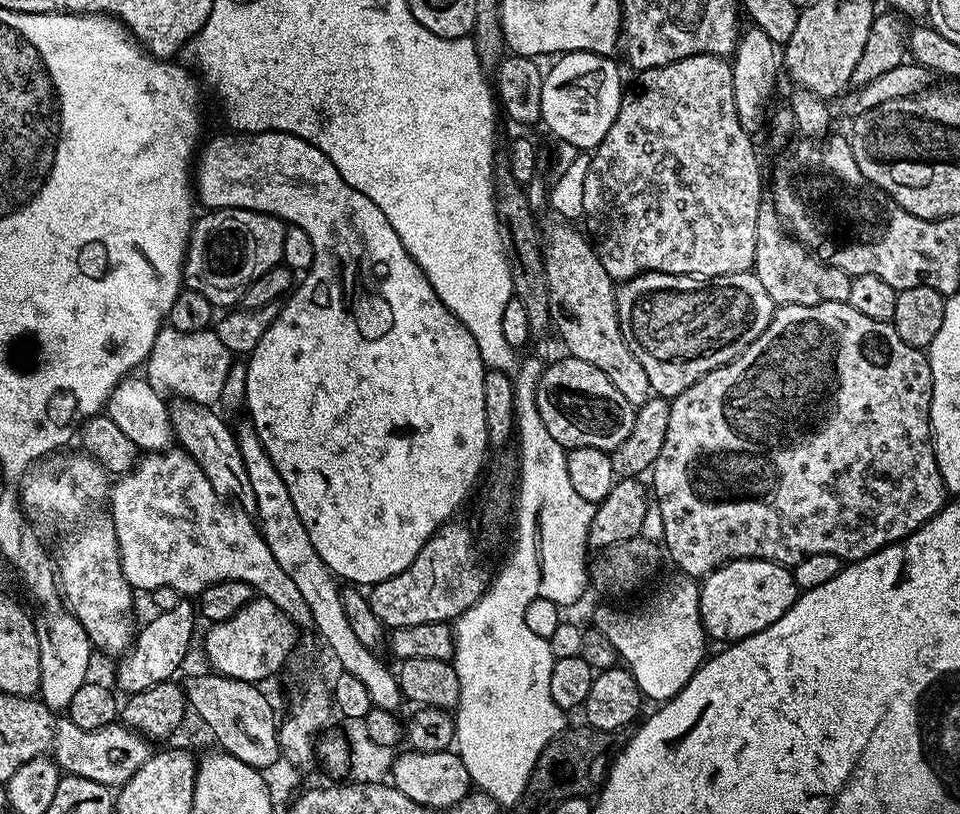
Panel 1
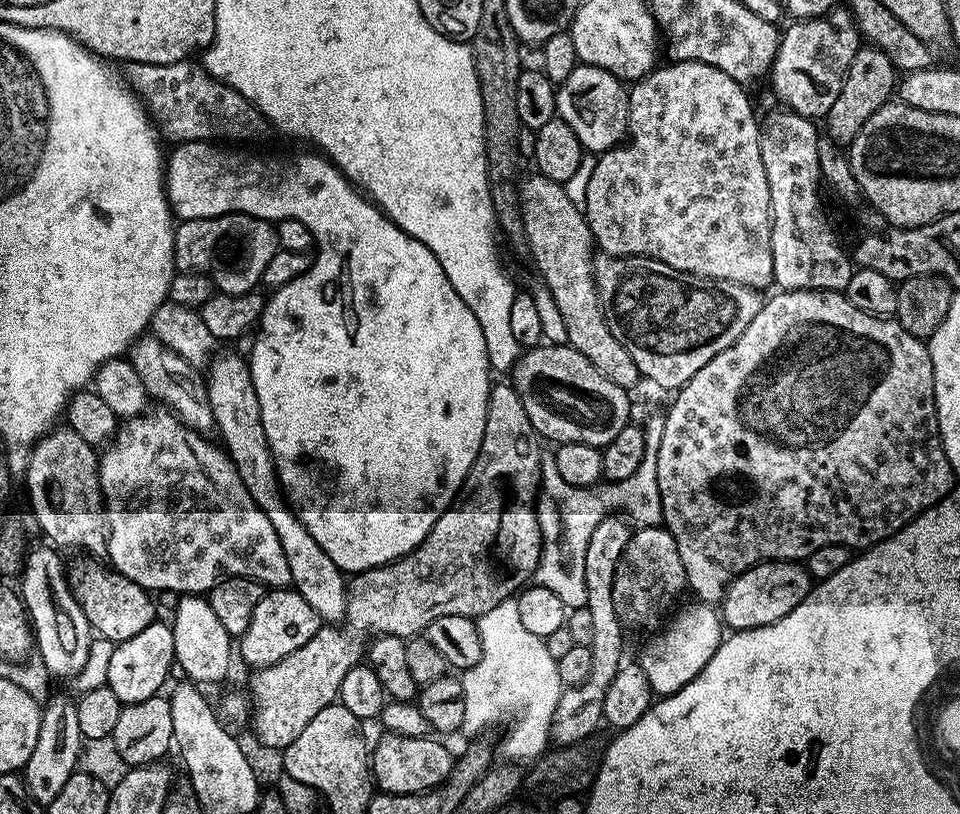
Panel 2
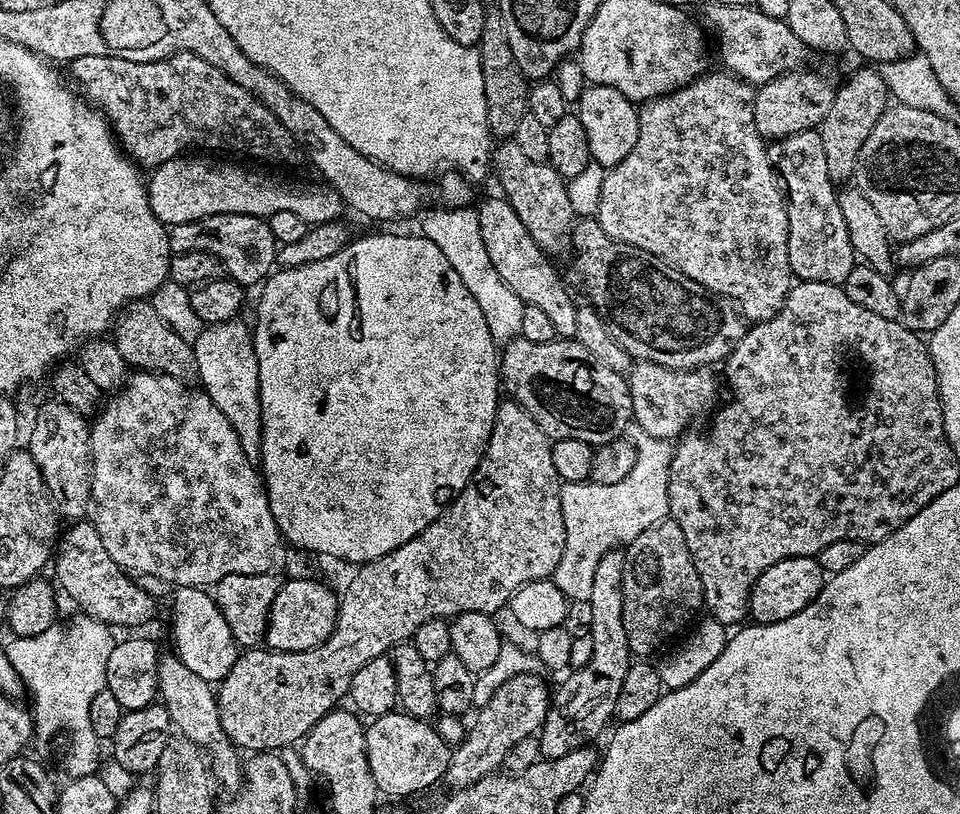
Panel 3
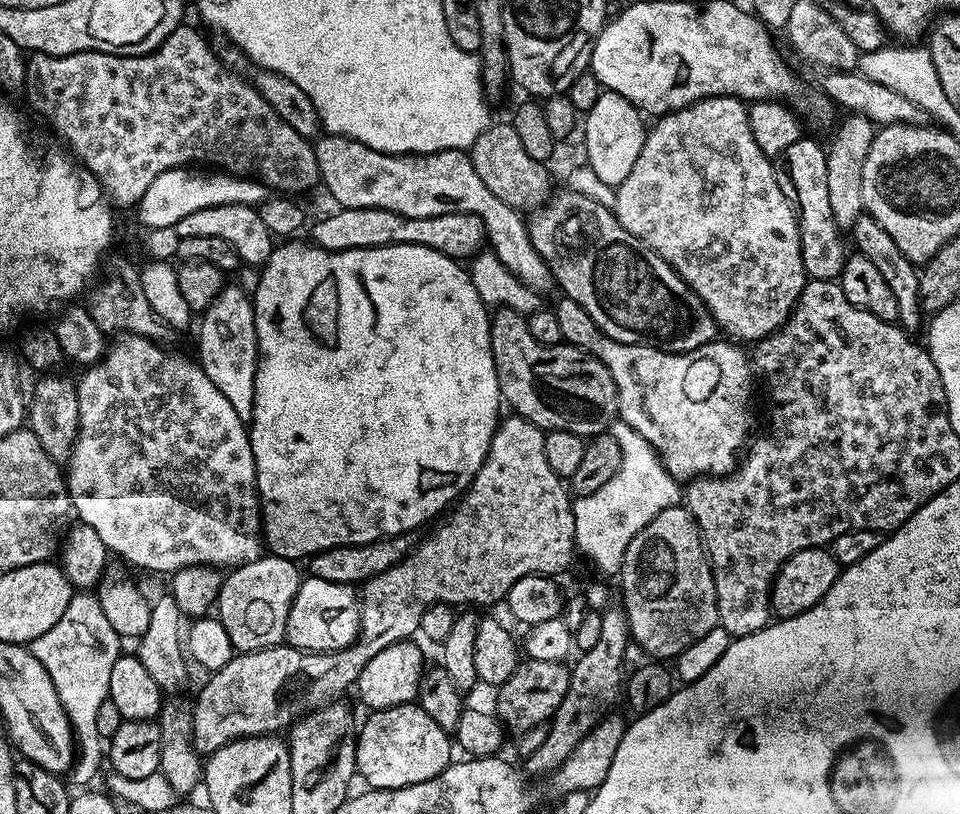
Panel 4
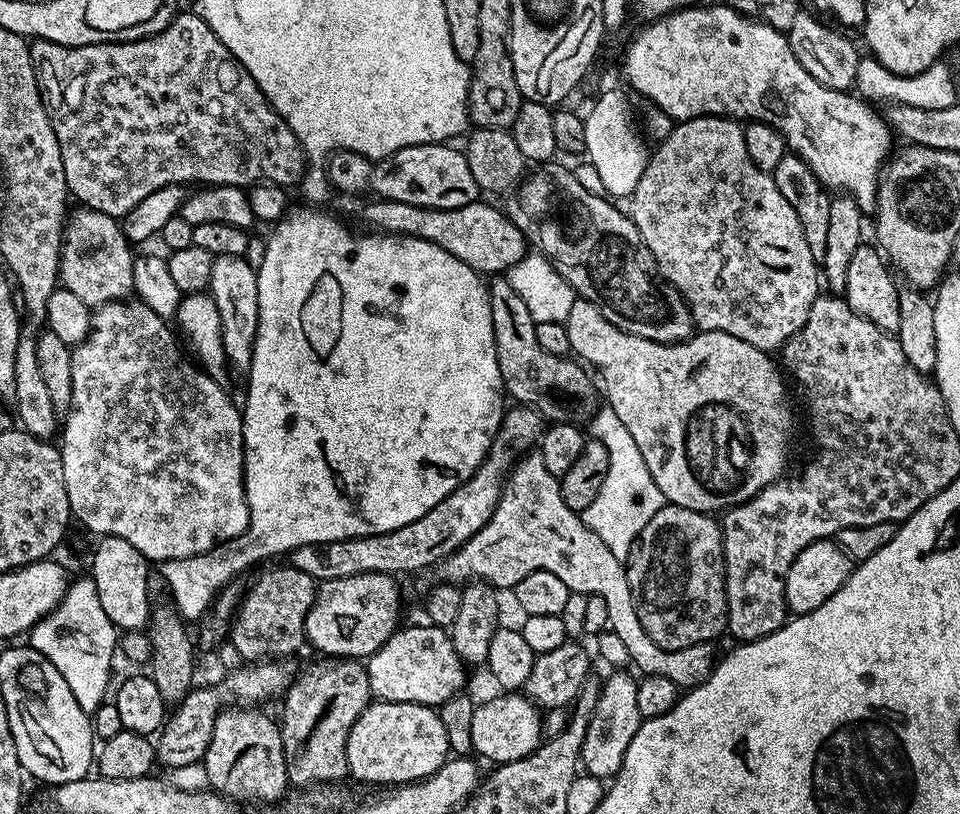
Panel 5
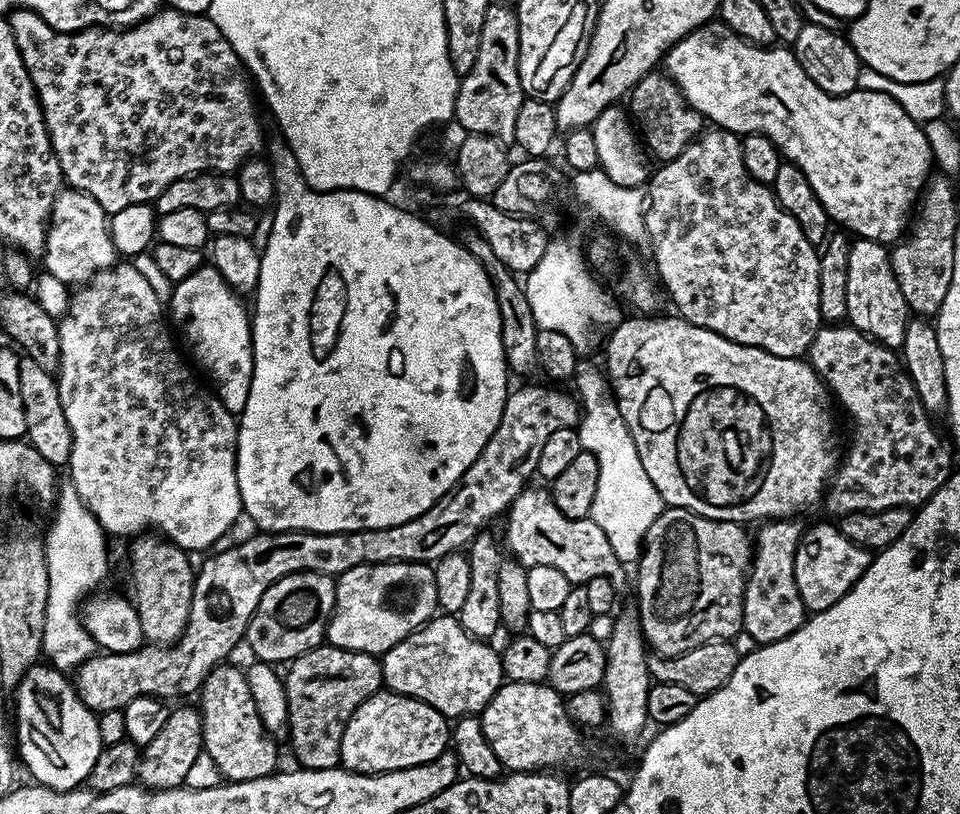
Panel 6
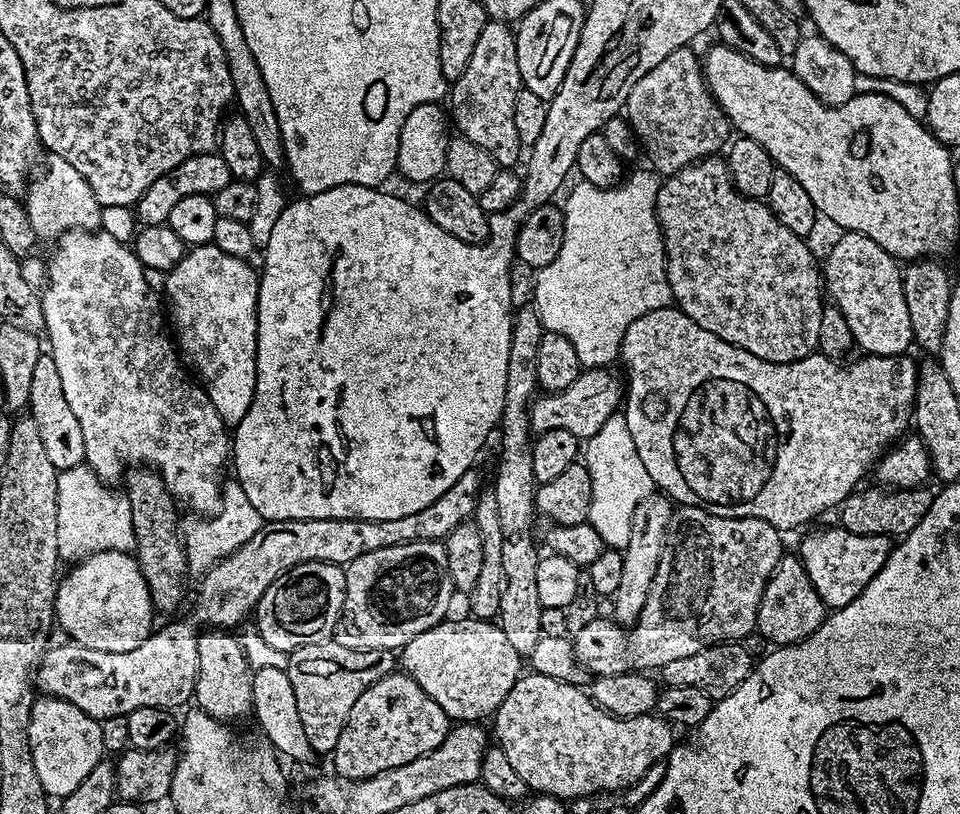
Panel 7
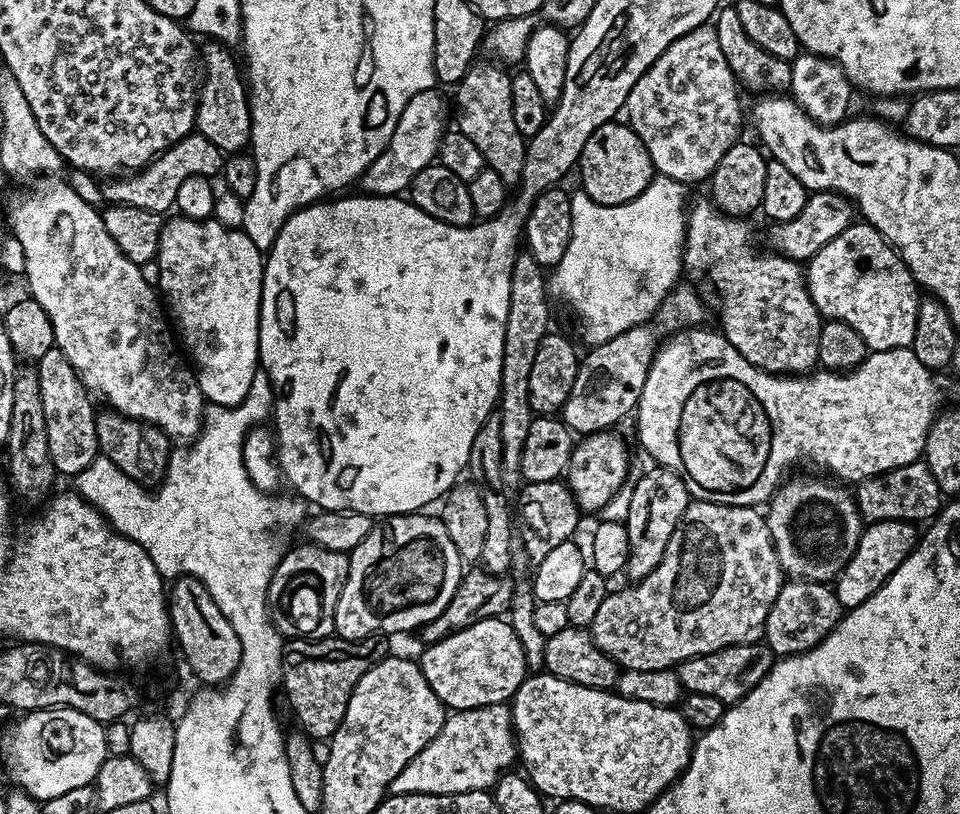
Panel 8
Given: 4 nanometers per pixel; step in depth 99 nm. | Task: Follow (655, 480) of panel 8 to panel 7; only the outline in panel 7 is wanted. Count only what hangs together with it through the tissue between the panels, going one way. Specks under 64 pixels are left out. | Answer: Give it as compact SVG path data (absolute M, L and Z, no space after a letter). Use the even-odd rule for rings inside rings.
M653 490L648 497L642 498L634 510L633 524L630 526L629 541L624 547L621 581L612 597L614 603L613 617L621 627L631 627L640 617L641 610L649 597L654 576L657 574L658 562L662 558L664 539L670 526L674 504L669 497L659 490Z

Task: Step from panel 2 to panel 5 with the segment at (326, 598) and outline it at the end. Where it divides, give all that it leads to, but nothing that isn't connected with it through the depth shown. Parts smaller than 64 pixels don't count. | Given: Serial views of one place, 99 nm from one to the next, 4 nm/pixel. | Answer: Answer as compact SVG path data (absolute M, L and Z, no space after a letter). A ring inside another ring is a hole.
M218 256L213 259L207 291L214 306L218 306L218 318L222 318L222 346L224 358L240 374L247 373L252 365L252 351L258 330L258 278L256 268L244 256Z

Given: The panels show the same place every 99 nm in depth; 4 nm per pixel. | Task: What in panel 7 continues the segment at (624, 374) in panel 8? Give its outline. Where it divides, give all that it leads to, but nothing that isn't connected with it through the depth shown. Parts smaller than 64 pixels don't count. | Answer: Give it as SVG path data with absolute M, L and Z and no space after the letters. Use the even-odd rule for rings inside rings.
M607 367L589 368L581 371L580 376L566 390L561 392L544 392L532 401L530 422L533 433L546 430L570 430L582 442L587 442L592 435L602 429L602 424L612 415L619 413L622 401L626 396L626 388L614 373Z

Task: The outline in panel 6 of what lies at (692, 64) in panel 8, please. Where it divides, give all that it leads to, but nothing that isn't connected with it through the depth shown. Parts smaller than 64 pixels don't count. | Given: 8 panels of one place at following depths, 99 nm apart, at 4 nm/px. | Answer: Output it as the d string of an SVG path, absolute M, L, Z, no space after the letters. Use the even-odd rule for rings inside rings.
M660 70L648 72L631 88L626 108L638 129L643 147L651 155L653 152L660 162L673 160L690 141L700 135L706 124L700 112L685 102L684 97L676 91L676 85Z

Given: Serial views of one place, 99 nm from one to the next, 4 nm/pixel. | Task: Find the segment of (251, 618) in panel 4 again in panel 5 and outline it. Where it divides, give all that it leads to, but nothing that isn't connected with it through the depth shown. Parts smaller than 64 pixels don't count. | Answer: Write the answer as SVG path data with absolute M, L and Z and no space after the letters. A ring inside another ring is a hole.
M291 566L272 568L264 572L252 584L252 589L241 599L239 608L230 625L230 643L237 648L245 661L260 662L265 658L292 658L300 647L305 647L306 614L310 614L310 606L316 600L318 582L310 574Z

